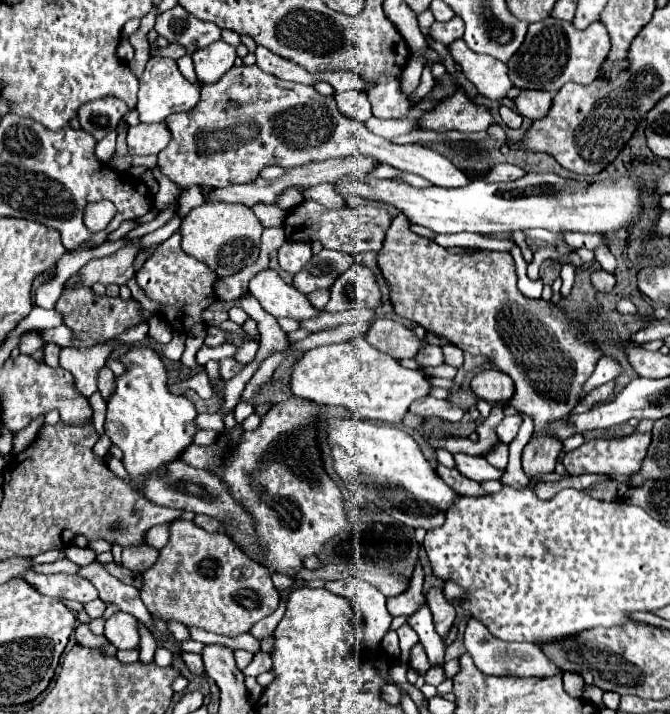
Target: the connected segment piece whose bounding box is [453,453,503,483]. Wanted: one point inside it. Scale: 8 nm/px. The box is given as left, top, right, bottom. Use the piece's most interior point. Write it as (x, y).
(476, 468)

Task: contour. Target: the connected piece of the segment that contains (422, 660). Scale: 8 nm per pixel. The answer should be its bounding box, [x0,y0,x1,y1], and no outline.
[409,643,431,675]

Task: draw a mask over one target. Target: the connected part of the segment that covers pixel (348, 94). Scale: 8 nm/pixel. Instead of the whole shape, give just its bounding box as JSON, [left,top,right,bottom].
[335,89,371,123]

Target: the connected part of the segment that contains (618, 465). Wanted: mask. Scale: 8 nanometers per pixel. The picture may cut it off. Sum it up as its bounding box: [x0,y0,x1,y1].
[563,433,651,475]

